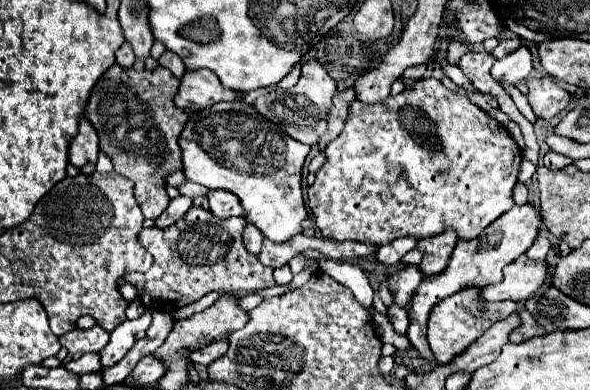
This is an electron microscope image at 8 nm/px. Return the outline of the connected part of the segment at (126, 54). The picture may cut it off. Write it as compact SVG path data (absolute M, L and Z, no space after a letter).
M125 41L125 43L119 47L119 51L115 53L115 57L117 57L117 61L119 61L119 65L121 65L121 67L125 67L125 69L133 67L135 55L133 55L133 49L131 49L131 45L127 45L127 41Z

